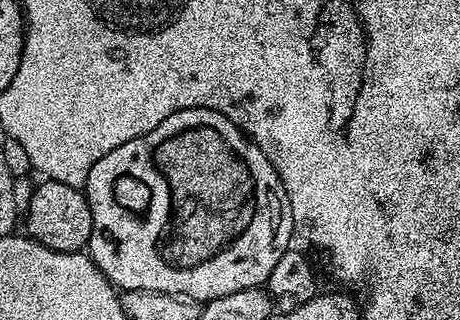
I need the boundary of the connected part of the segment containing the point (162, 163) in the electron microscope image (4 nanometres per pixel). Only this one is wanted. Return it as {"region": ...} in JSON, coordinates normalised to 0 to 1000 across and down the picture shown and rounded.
{"region":[[[396,341],[333,397],[333,409],[298,434],[280,434],[280,447],[263,447],[254,472],[237,472],[228,497],[211,497],[211,509],[202,509],[185,600],[193,647],[202,659],[193,800],[259,909],[313,903],[387,916],[393,928],[415,928],[422,941],[448,947],[480,922],[507,922],[507,909],[559,903],[578,894],[593,834],[602,834],[602,809],[611,809],[611,797],[635,763],[633,741],[641,728],[624,600],[585,497],[576,497],[576,484],[533,425],[528,406],[517,403],[489,359],[461,341]]]}

